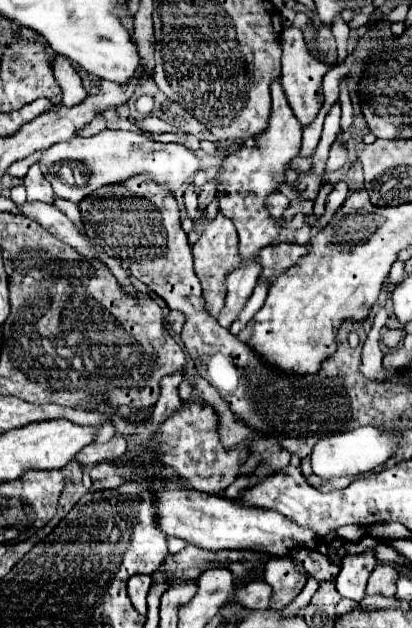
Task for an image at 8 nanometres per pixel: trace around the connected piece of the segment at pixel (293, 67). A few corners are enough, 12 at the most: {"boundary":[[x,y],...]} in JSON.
{"boundary":[[302,30],[282,32],[282,86],[302,126],[324,104],[328,72]]}

